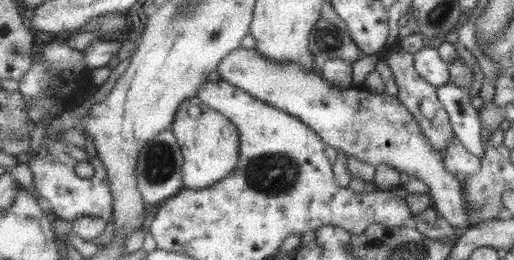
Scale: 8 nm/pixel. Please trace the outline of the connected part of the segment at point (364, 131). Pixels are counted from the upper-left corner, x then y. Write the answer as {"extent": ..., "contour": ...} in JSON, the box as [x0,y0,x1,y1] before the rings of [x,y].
{"extent":[216,47,467,229],"contour":[[[238,47],[232,50],[218,62],[216,71],[220,79],[227,81],[230,85],[236,86],[254,99],[267,103],[300,120],[336,153],[342,153],[374,168],[380,164],[389,165],[402,176],[408,175],[409,178],[422,181],[427,185],[431,205],[441,219],[446,220],[453,228],[466,229],[467,211],[465,211],[465,203],[461,198],[460,181],[455,174],[448,173],[444,169],[443,155],[430,149],[431,141],[428,141],[428,138],[421,132],[413,115],[400,103],[397,96],[391,96],[385,91],[383,93],[370,93],[368,89],[358,90],[358,87],[338,89],[322,78],[316,70],[314,72],[305,70],[294,62],[268,59],[254,48]]]}

